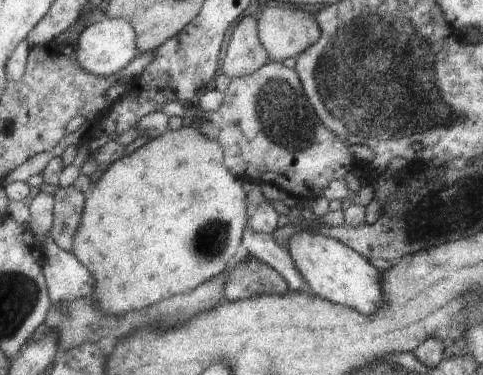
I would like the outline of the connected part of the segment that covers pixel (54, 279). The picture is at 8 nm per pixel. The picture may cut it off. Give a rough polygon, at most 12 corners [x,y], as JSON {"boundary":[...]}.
{"boundary":[[50,235],[43,258],[51,302],[91,297],[94,275]]}

